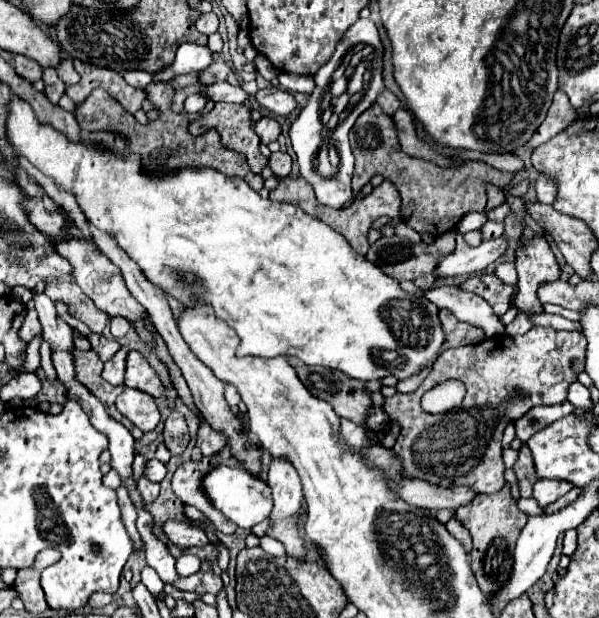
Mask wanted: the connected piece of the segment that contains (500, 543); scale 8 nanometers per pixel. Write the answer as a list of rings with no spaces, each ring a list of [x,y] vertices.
[[[507,482],[499,492],[477,494],[469,504],[457,508],[457,518],[471,532],[473,538],[471,568],[477,576],[483,594],[489,594],[493,588],[505,584],[505,576],[509,576],[509,566],[513,562],[513,548],[521,528],[527,524],[527,514],[517,508],[515,498],[511,496],[511,484]]]

